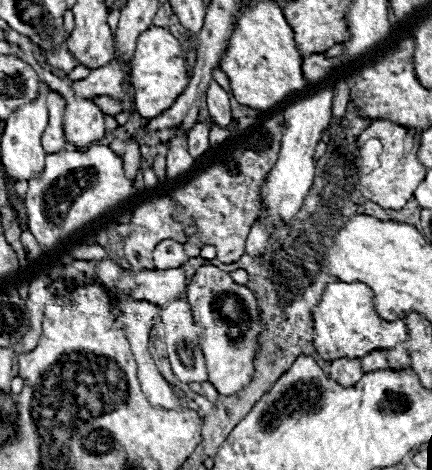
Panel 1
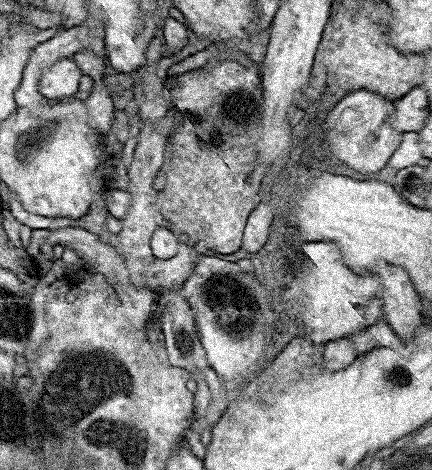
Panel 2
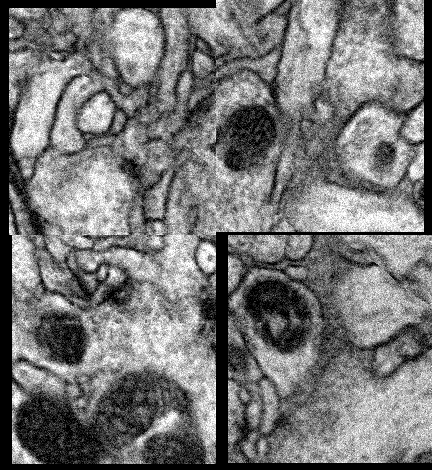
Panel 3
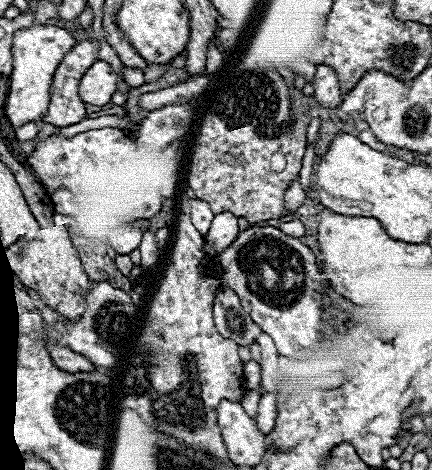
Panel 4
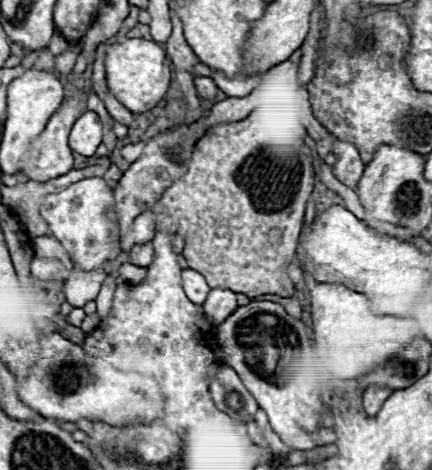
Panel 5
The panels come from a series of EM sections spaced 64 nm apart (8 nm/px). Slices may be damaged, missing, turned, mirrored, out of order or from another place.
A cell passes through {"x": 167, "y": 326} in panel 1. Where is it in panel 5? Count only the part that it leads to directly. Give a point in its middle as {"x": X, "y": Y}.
{"x": 229, "y": 393}

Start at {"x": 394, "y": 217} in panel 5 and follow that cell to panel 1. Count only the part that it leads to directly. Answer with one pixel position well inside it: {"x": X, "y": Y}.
{"x": 399, "y": 173}

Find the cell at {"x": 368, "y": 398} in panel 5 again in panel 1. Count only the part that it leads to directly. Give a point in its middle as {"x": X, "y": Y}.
{"x": 346, "y": 373}

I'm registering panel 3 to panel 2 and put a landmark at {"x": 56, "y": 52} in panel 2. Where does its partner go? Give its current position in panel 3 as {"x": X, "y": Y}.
{"x": 88, "y": 86}

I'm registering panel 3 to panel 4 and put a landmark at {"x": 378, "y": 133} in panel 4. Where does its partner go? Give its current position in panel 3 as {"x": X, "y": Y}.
{"x": 345, "y": 171}

